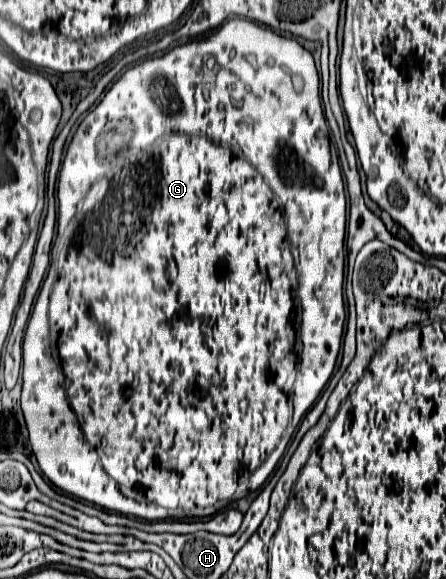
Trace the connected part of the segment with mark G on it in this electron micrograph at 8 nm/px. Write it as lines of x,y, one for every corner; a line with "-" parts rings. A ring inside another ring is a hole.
232,18
226,20
220,28
216,28
210,36
202,40
180,44
170,52
162,54
162,58
148,58
144,62
134,64
114,82
114,86
96,108
88,112
86,118
80,122
74,138
66,148
60,166
56,196
58,196
58,232
60,228
64,228
64,245
67,245
68,252
64,266
60,268
60,275
56,276
54,272
50,272
40,288
40,296
36,298
32,316
28,320
28,328
24,332
24,356
22,356
20,406
30,434
30,446
42,474
66,494
96,504
108,512
120,512
124,516
158,522
158,520
211,517
232,502
260,489
274,473
252,502
250,510
246,512
242,528
234,534
234,536
251,537
260,526
262,518
266,516
271,493
286,470
302,437
318,422
330,394
352,361
344,366
344,342
348,340
348,334
352,332
356,340
356,307
351,276
356,258
352,264
348,262
347,199
340,164
338,164
338,154
336,148
332,148
330,144
330,130
320,100
320,78
312,54
304,46
300,46
294,38
280,36
274,30
258,26
246,18
-
112,120
120,120
118,134
128,132
130,140
126,142
124,150
116,154
116,158
110,158
110,162
102,164
104,174
100,176
102,168
92,142
98,140
104,126
-
294,292
302,306
300,356
298,352
294,356
294,318
292,318
-
342,337
343,357
338,359
339,352
342,352
340,351
-
198,372
216,372
204,396
196,394

